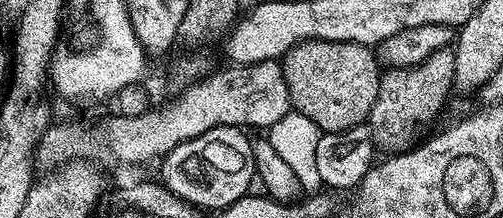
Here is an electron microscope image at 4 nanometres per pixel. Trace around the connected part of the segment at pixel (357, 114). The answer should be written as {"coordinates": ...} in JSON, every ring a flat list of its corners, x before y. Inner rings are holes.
{"coordinates":[[309,39,292,47,281,62,294,110,315,123,320,132,348,131,370,120,377,101,381,59,368,44]]}

